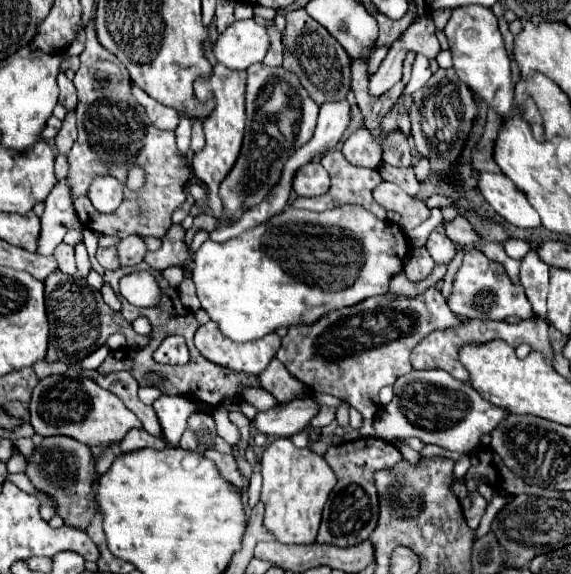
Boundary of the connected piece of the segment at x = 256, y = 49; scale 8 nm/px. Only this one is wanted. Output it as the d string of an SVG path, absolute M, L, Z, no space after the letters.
M236 21L230 25L214 45L214 53L220 63L230 69L248 69L248 65L260 63L268 53L270 37L256 21Z

